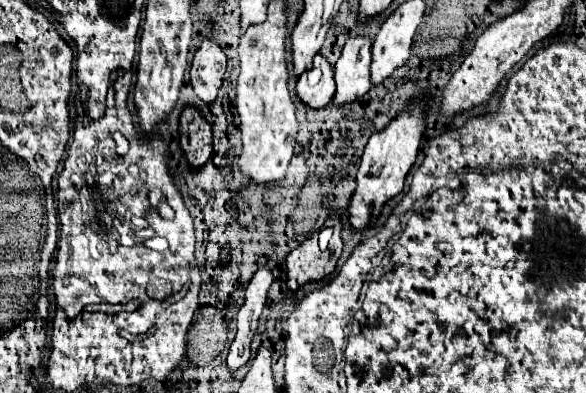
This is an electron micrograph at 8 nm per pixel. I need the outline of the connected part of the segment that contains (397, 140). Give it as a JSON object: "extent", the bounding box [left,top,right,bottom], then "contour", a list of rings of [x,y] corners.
{"extent":[347,99,427,231],"contour":[[[427,99],[411,101],[405,113],[397,115],[393,123],[387,125],[387,129],[383,129],[381,133],[375,133],[369,139],[357,171],[357,189],[353,191],[351,203],[347,209],[347,217],[353,231],[365,231],[367,219],[379,217],[381,207],[403,191],[405,175],[415,163],[419,141],[421,141],[421,135],[425,133],[425,107],[427,107]]]}

